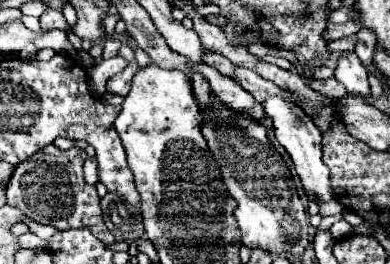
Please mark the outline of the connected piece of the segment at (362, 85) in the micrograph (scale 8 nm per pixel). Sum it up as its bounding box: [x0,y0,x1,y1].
[334,53,370,95]

